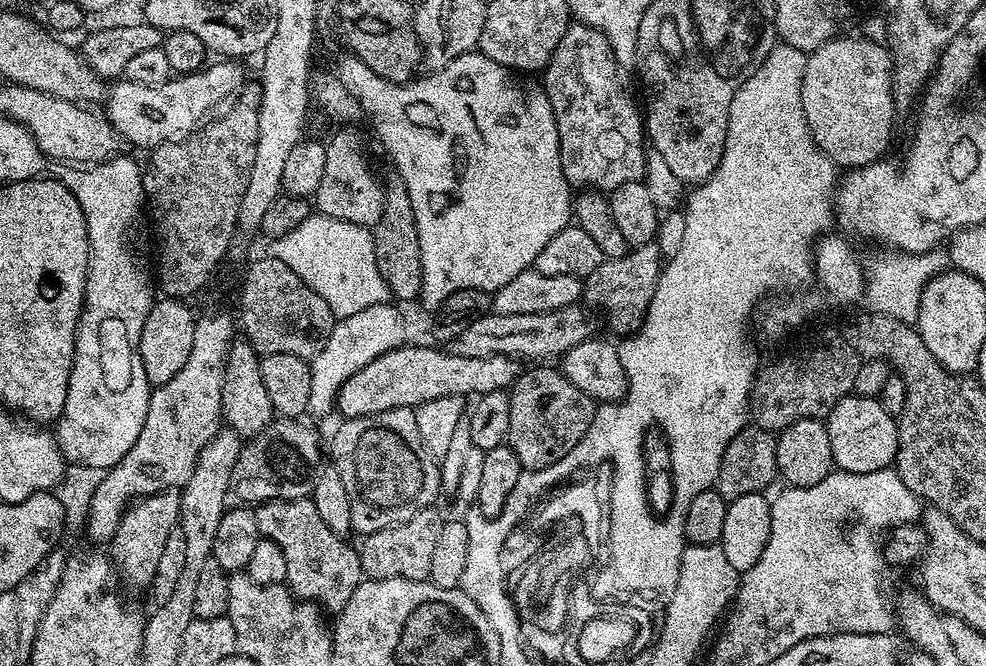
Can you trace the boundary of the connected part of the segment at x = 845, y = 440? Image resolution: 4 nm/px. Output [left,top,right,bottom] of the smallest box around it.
[826,394,897,472]

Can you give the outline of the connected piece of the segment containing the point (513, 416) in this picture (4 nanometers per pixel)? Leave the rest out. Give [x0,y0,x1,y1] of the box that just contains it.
[506,369,596,472]

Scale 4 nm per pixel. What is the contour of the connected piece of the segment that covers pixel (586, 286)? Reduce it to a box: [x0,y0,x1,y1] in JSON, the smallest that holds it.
[582,243,662,334]

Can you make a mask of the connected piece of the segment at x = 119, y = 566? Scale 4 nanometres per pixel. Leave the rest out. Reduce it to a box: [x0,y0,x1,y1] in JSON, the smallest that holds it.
[111,490,180,589]

